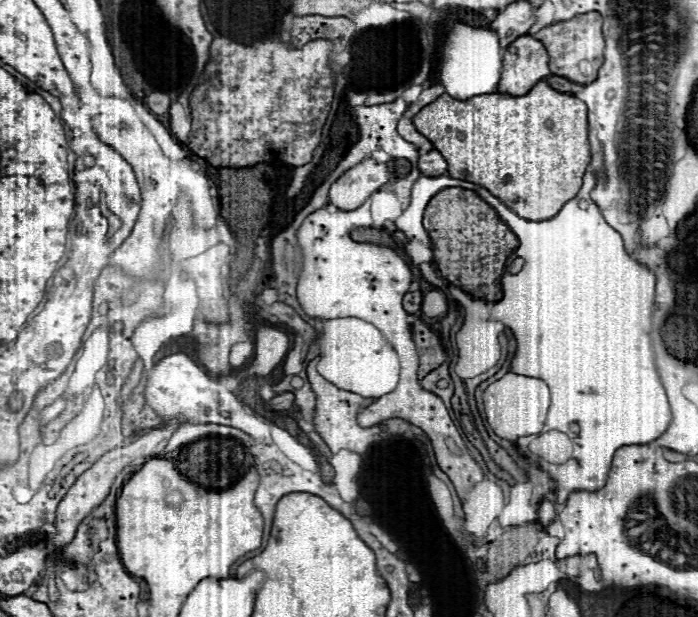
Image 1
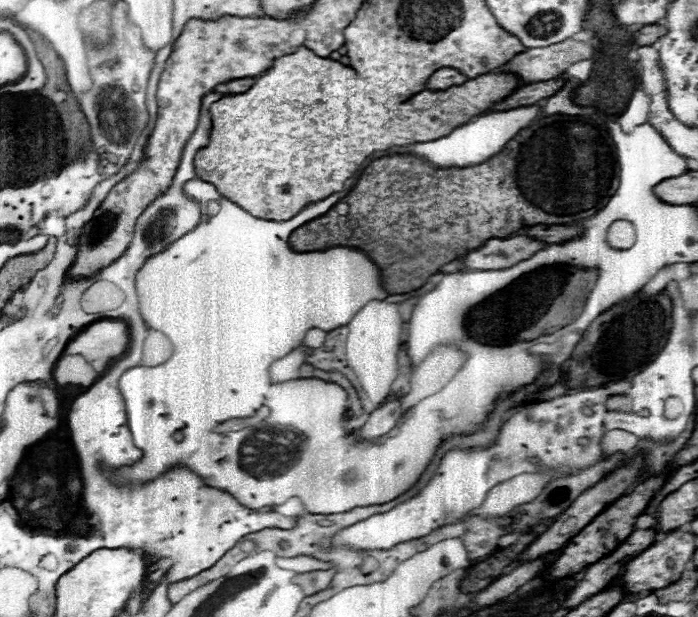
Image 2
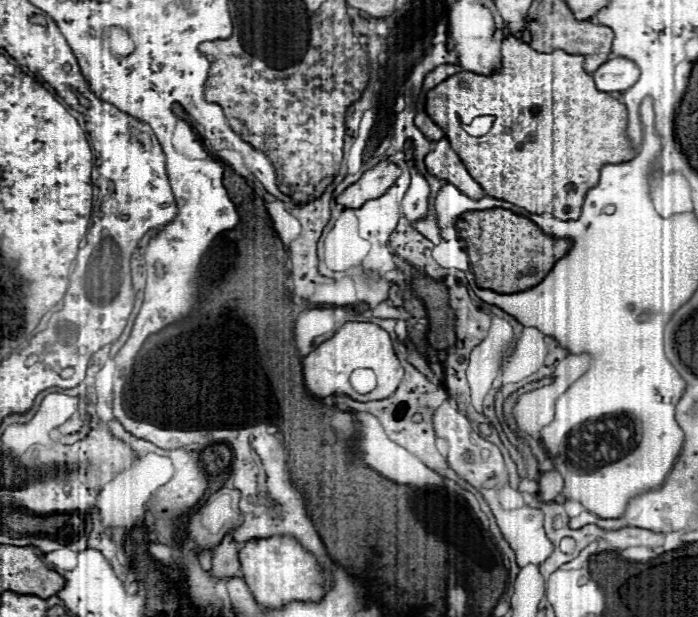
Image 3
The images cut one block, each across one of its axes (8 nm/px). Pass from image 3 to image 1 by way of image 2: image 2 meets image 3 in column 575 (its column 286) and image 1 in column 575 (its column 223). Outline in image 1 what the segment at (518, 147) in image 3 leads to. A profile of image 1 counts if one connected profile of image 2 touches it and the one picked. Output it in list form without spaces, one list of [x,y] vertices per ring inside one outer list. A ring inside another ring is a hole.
[[[540,80],[524,96],[504,96],[494,92],[472,96],[468,100],[456,100],[442,94],[436,102],[428,104],[414,116],[414,126],[446,158],[448,174],[452,178],[474,182],[486,188],[522,218],[548,220],[550,216],[556,216],[582,186],[582,174],[590,164],[586,116],[588,110],[582,100],[570,94],[554,92],[544,80]]]

